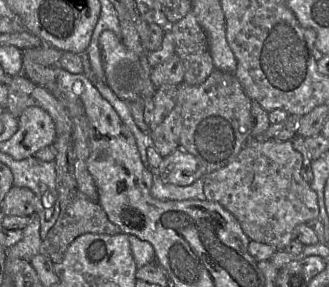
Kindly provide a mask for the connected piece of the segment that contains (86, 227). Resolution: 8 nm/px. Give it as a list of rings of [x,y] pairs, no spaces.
[[[72,132],[56,134],[54,142],[56,148],[56,184],[60,201],[60,215],[43,239],[40,253],[49,256],[56,264],[62,260],[69,245],[84,233],[116,235],[120,228],[110,221],[106,212],[98,202],[89,200],[79,191],[75,177],[74,145]]]

